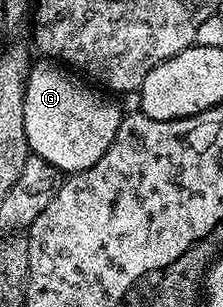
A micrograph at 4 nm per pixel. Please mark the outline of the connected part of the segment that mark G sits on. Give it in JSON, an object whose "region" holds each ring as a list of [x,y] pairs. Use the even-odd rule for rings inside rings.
{"region":[[[46,57],[37,60],[29,68],[24,95],[24,130],[27,133],[29,150],[34,156],[46,159],[62,173],[72,175],[86,170],[102,158],[104,151],[114,141],[123,111],[107,97],[108,94],[81,80],[66,66]]]}

